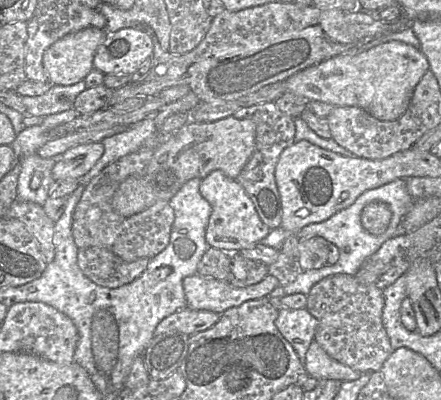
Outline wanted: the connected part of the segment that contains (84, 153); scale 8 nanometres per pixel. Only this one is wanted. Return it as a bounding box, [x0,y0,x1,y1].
[52,142,104,180]

